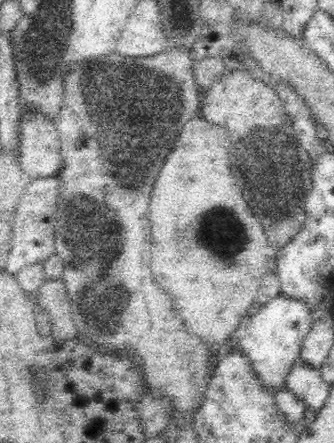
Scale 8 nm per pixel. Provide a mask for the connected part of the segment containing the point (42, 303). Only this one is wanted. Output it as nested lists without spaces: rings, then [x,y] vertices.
[[[61,278],[45,279],[37,288],[33,299],[37,307],[43,308],[50,314],[54,328],[51,331],[52,334],[72,336],[72,334],[78,333],[66,300]]]

